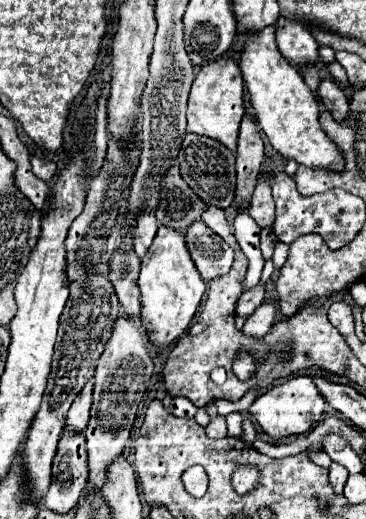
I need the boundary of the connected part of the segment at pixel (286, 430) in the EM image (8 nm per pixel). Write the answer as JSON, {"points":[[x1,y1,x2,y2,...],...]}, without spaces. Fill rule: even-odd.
{"points":[[293,376,279,386,273,386,263,396,259,396,249,406,249,414,261,424,261,428,269,436,279,440,279,438,285,438,285,436,309,432,321,420,323,408,325,408,325,398,319,394,311,376]]}

